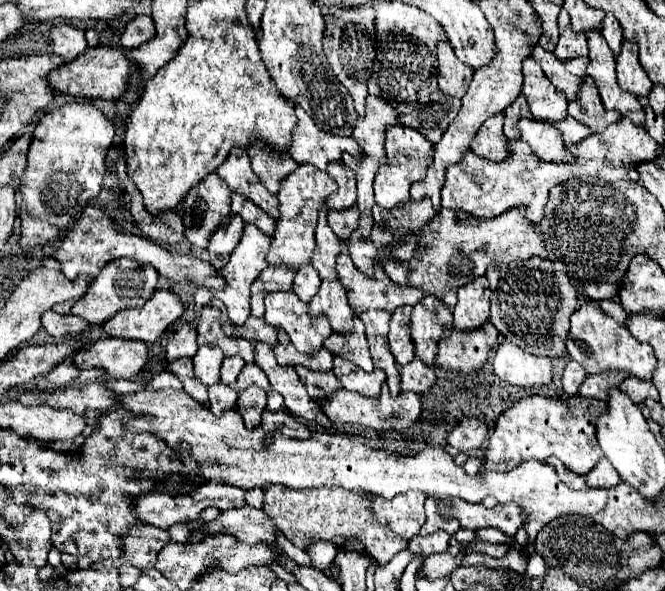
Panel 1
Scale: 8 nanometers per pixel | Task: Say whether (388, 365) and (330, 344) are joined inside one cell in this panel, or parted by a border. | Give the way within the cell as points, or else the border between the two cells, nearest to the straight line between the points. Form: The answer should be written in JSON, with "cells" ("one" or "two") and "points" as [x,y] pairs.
{"cells":"two","points":[[359,316],[359,319],[361,319],[361,321],[364,323],[364,330],[366,330],[366,338],[368,341],[370,354],[372,355],[374,368]]}

